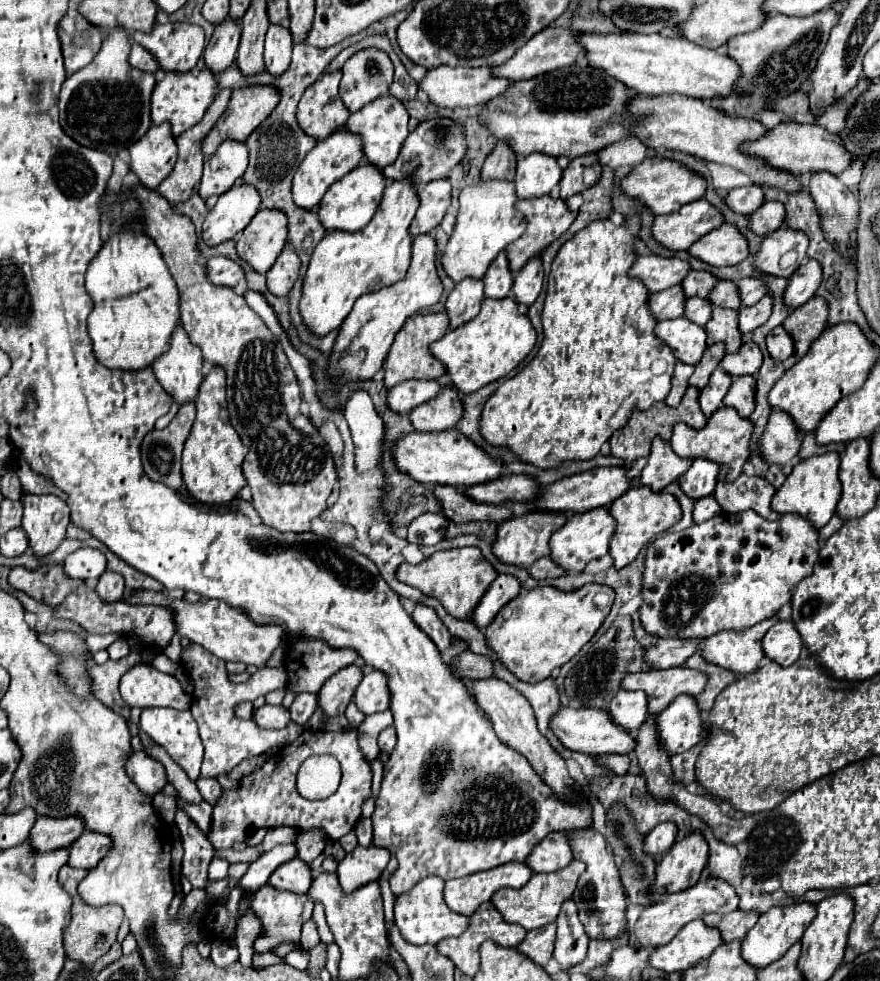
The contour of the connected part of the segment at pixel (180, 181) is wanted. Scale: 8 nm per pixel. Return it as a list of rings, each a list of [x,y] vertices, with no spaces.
[[[220,89],[218,95],[216,95],[216,99],[214,99],[214,103],[212,103],[210,109],[206,111],[204,119],[202,119],[200,123],[196,123],[190,131],[184,131],[184,133],[176,139],[176,143],[178,143],[178,161],[176,161],[176,165],[174,165],[174,171],[172,171],[172,173],[160,183],[160,187],[158,187],[160,193],[162,193],[170,203],[178,203],[178,201],[188,199],[188,197],[194,193],[194,189],[198,187],[200,177],[202,177],[202,165],[204,165],[202,139],[210,133],[210,129],[214,127],[214,123],[218,121],[218,117],[226,111],[226,107],[228,107],[228,103],[230,103],[230,95],[232,95],[232,89]]]

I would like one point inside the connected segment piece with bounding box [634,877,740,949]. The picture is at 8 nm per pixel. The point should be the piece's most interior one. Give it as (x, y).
(661, 922)

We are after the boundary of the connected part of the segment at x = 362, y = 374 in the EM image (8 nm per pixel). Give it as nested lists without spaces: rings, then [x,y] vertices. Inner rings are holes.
[[[418,235],[412,243],[412,263],[408,267],[408,273],[402,281],[396,281],[388,287],[382,287],[378,291],[370,291],[362,295],[350,315],[340,325],[340,335],[336,339],[334,351],[330,355],[330,367],[328,375],[336,377],[340,381],[354,381],[354,379],[370,379],[374,373],[382,367],[394,335],[402,329],[408,317],[416,315],[418,311],[432,307],[440,301],[442,295],[442,281],[436,267],[436,239],[432,235]]]

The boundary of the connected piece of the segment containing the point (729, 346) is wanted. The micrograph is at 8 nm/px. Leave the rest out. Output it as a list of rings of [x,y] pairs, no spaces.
[[[714,307],[712,319],[704,325],[704,329],[708,333],[708,345],[724,341],[726,353],[734,353],[742,345],[742,333],[738,331],[738,311]]]

